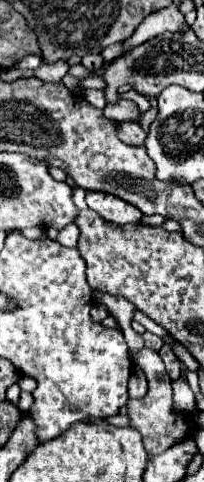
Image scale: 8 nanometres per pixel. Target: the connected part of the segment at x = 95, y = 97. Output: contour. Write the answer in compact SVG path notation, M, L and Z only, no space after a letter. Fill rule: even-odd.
M85 90L84 99L94 107L103 110L107 104L102 90Z

